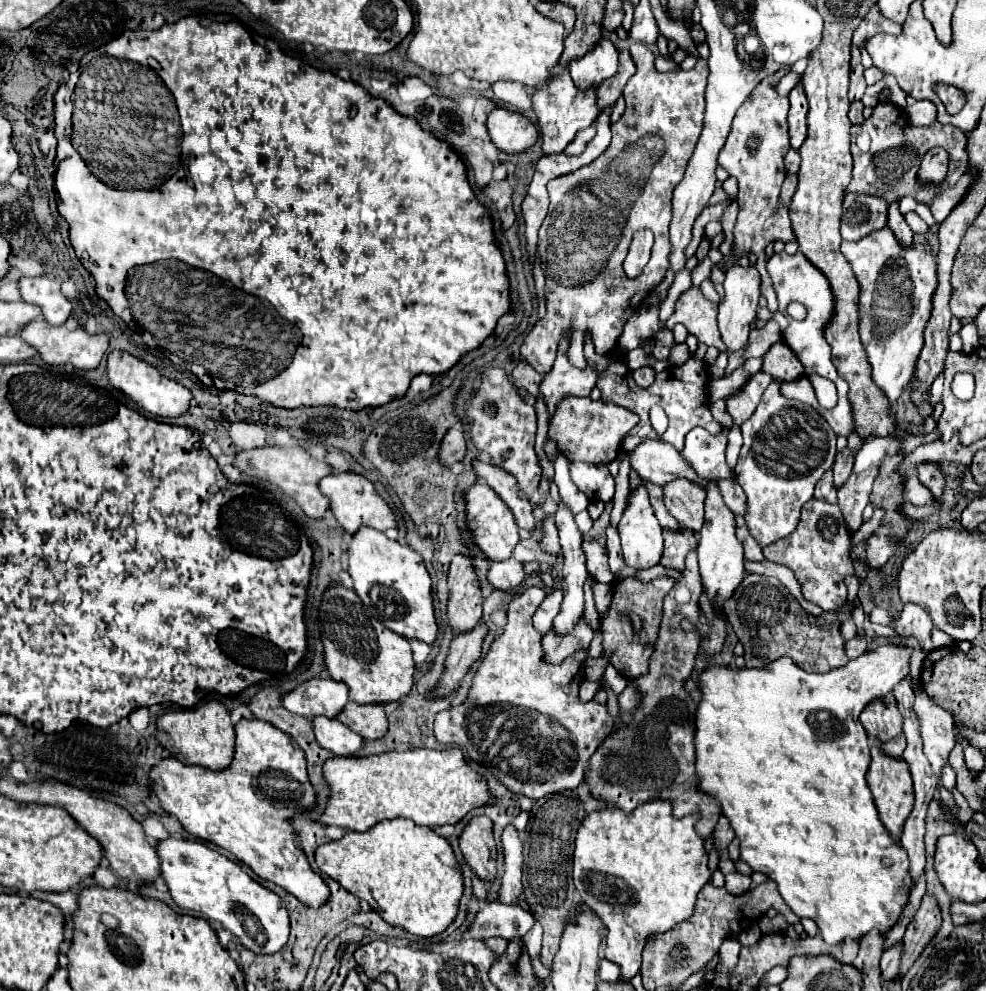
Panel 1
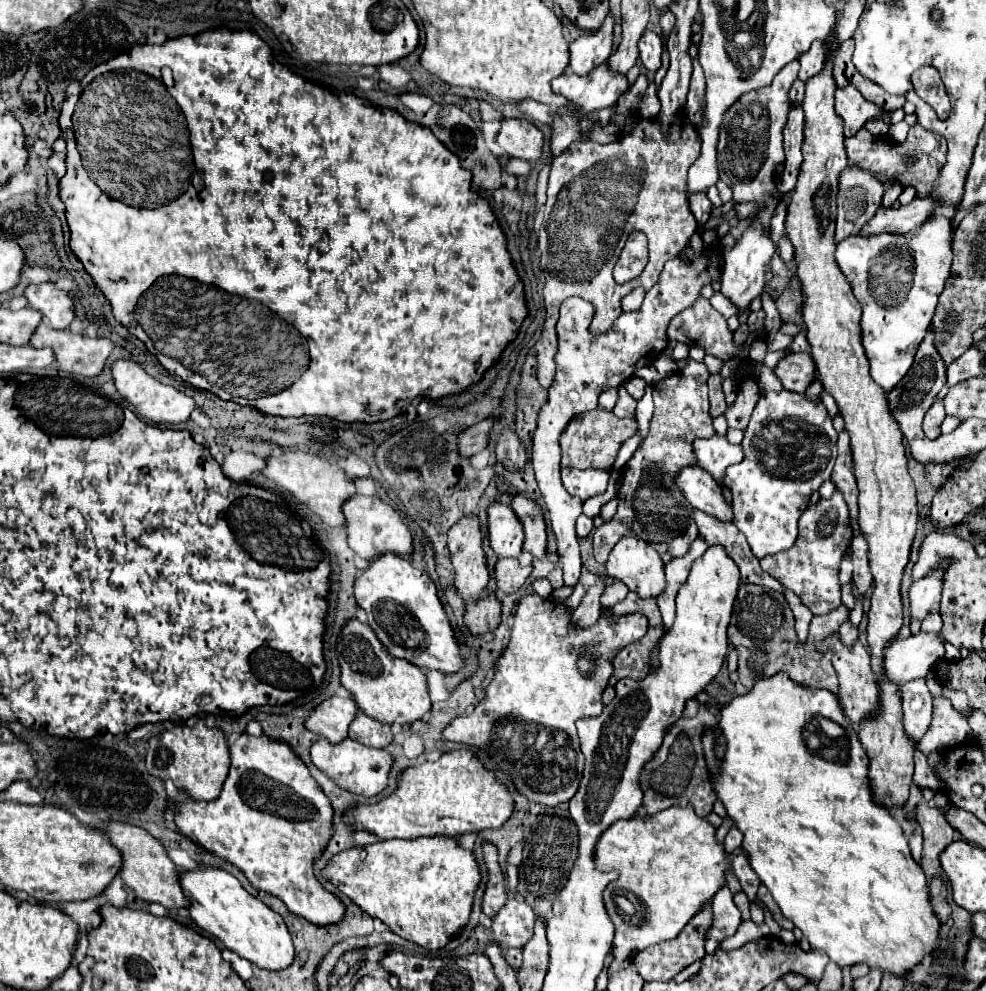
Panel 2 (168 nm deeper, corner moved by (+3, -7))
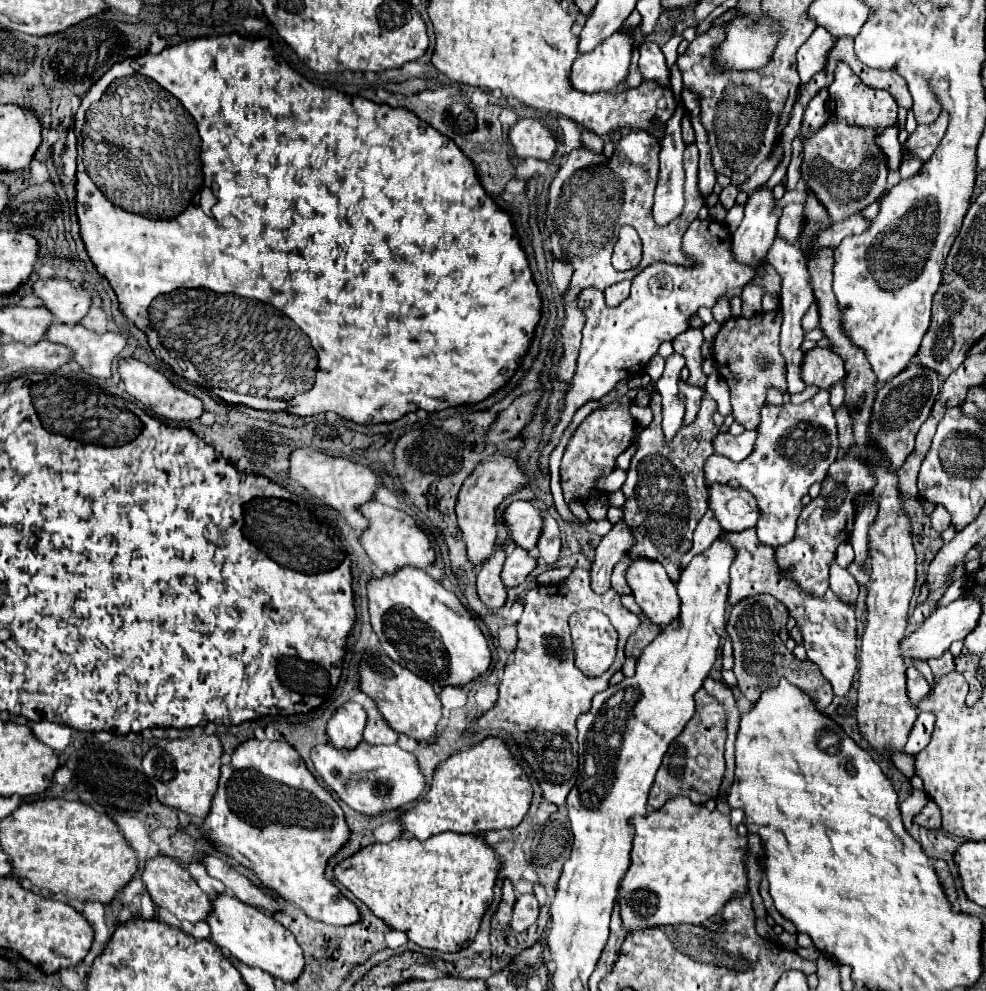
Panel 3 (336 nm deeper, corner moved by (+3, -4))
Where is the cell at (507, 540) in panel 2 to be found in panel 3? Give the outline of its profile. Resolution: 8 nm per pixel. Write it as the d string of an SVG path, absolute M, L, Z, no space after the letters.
M517 500L505 508L503 524L509 530L509 536L517 546L531 550L535 548L537 538L541 534L543 518L539 510L535 510L529 502Z

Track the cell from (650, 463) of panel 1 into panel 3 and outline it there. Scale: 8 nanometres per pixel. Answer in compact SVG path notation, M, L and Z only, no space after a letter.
M727 484L707 486L709 510L715 512L717 522L727 532L739 532L755 528L757 524L757 502L743 488L731 488Z

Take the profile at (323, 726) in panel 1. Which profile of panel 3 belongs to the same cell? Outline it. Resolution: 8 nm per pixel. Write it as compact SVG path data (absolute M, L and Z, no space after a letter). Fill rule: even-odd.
M365 740L351 750L339 750L333 744L319 744L311 750L317 774L337 796L353 810L377 816L385 810L401 810L415 802L423 792L425 780L417 768L417 758L399 746L371 746ZM337 772L337 774L335 774Z

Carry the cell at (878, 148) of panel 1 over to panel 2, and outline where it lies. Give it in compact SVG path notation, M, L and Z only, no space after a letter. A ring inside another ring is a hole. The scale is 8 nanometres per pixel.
M913 125L909 129L909 135L903 143L893 143L885 137L875 137L869 131L861 129L857 135L845 139L845 149L847 149L847 159L853 165L859 165L861 169L869 169L873 171L873 175L879 175L879 179L883 183L891 183L891 179L901 181L903 185L909 185L907 179L911 179L911 183L919 189L921 195L929 195L933 181L937 177L937 173L941 171L941 167L945 165L945 155L947 155L947 143L941 135L923 129L921 125ZM907 171L913 171L913 175L909 175L907 179L903 177Z

